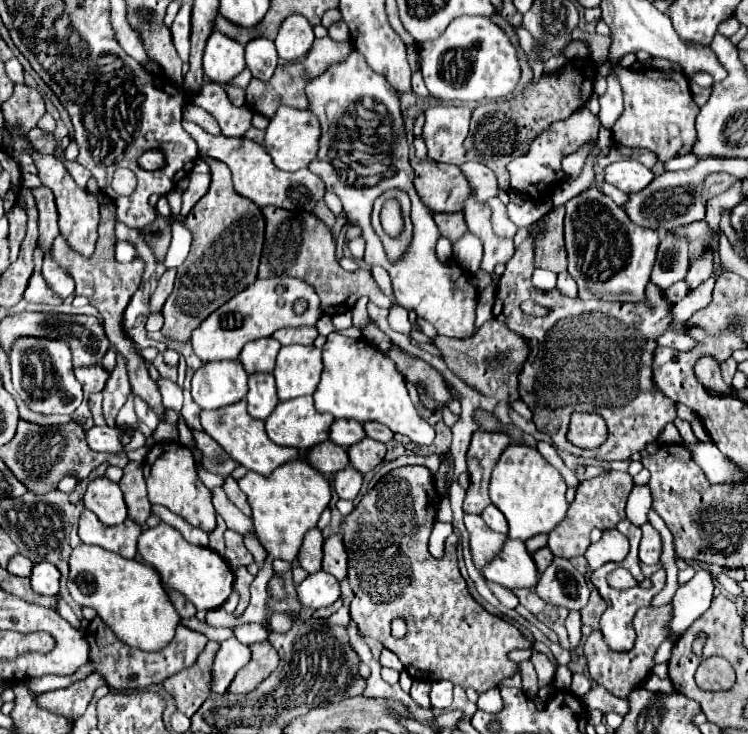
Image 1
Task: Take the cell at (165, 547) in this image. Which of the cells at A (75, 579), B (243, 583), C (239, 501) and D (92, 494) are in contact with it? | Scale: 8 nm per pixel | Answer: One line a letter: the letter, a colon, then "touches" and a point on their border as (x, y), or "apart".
A: touches (154, 568)
B: touches (233, 579)
C: apart
D: apart

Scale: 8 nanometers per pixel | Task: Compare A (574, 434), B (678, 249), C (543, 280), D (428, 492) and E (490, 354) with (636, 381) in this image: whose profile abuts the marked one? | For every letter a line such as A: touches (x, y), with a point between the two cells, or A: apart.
A: touches (588, 412)
B: touches (655, 284)
C: touches (536, 286)
D: apart
E: touches (511, 330)

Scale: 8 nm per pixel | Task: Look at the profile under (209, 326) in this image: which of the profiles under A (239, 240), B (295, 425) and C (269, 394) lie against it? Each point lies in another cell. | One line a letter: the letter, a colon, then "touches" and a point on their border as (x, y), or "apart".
A: touches (220, 307)
B: apart
C: apart

